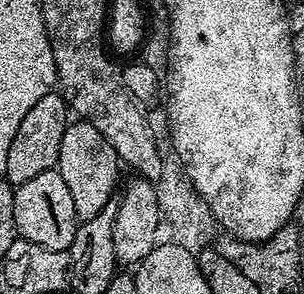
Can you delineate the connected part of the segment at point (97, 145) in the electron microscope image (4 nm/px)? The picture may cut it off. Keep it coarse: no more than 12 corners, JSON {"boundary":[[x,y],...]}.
{"boundary":[[67,122],[56,169],[80,221],[113,200],[118,155],[94,125]]}

